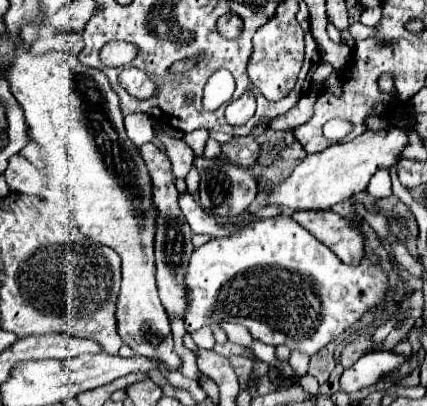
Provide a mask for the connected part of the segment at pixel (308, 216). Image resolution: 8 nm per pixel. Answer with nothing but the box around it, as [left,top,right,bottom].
[292,211,364,265]

